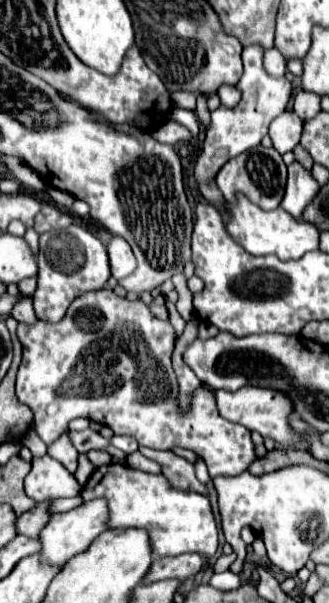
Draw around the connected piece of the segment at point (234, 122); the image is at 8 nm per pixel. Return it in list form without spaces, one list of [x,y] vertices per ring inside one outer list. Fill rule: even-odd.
[[[258,44],[246,46],[242,52],[242,60],[244,60],[244,74],[242,74],[240,82],[236,84],[242,98],[234,108],[226,108],[220,104],[212,112],[210,126],[206,130],[206,140],[202,146],[202,154],[198,156],[196,166],[194,166],[194,176],[196,176],[198,184],[210,184],[212,178],[218,174],[218,170],[232,156],[238,156],[238,154],[246,152],[248,148],[258,146],[260,140],[268,134],[270,122],[276,116],[280,116],[290,102],[292,84],[286,78],[274,78],[264,70],[264,48],[262,46],[258,46]]]

